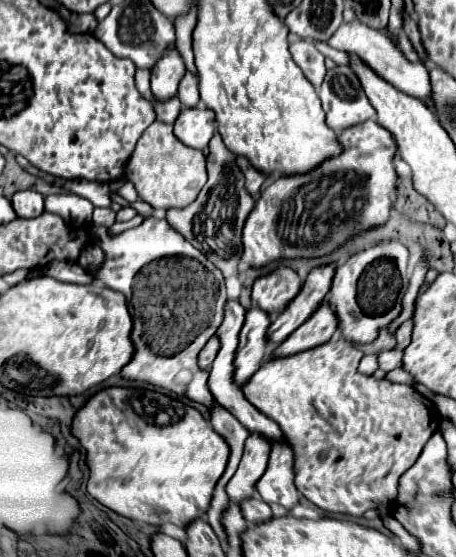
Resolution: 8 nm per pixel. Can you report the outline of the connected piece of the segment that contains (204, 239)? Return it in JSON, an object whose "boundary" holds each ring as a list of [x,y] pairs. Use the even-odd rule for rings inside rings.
{"boundary":[[[214,133],[210,141],[210,153],[206,157],[208,183],[200,191],[198,199],[186,209],[170,209],[166,213],[168,223],[182,233],[196,249],[200,249],[224,277],[236,275],[238,259],[242,253],[242,227],[248,213],[254,207],[254,199],[244,187],[244,173],[236,165],[236,155],[226,149],[220,133]]]}

